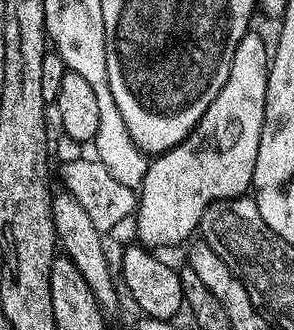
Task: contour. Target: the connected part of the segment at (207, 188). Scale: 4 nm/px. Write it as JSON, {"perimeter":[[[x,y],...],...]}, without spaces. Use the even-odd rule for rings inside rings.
{"perimeter":[[[251,28],[246,31],[246,35],[240,40],[240,44],[236,44],[236,52],[232,52],[232,68],[228,72],[228,80],[224,80],[224,88],[220,88],[220,92],[216,96],[216,100],[212,100],[212,104],[208,104],[208,112],[204,112],[204,116],[194,126],[194,131],[187,136],[180,144],[176,144],[170,150],[166,150],[163,154],[157,155],[151,161],[148,172],[144,176],[140,187],[140,197],[136,207],[136,219],[138,218],[138,238],[137,241],[150,248],[158,248],[154,246],[178,246],[181,244],[181,238],[189,239],[190,233],[195,233],[196,224],[201,223],[202,217],[206,209],[210,207],[211,202],[220,200],[221,198],[240,198],[243,197],[254,185],[254,169],[256,168],[256,152],[260,148],[260,132],[264,128],[264,108],[266,107],[266,93],[268,92],[268,73],[270,71],[271,51],[266,50],[266,42],[256,32],[257,29]]]}

